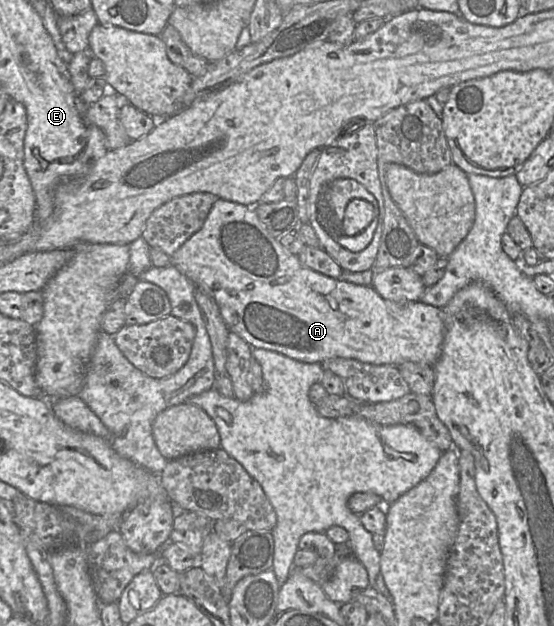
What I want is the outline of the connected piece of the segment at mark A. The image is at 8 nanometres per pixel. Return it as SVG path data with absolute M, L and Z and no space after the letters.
M217 199L213 204L202 228L187 239L182 246L171 256L171 265L176 267L198 289L214 299L218 305L220 315L230 331L240 336L251 348L262 348L278 352L282 355L304 363L324 363L333 358L355 359L362 363L373 365L400 366L404 362L415 362L433 366L440 358L445 338L446 324L444 310L420 301L397 303L381 297L371 286L361 286L341 279L325 276L305 267L297 255L291 254L272 236L260 222L255 210L224 199Z

